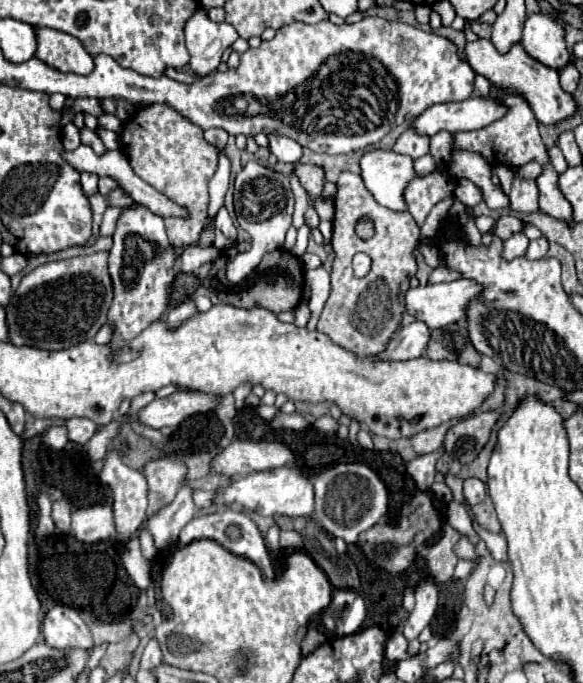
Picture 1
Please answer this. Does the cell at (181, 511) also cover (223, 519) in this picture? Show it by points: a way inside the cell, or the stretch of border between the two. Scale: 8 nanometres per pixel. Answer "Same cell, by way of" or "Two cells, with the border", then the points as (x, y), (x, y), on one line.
Two cells, with the border (177, 546), (183, 527), (200, 512)

